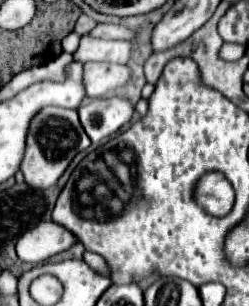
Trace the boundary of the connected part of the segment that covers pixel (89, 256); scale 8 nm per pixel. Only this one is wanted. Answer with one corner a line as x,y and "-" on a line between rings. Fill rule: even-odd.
84,251
84,261
86,261
94,271
98,271
98,273
102,273
102,275
110,275
110,269
106,267
104,259
98,257
96,253
92,253
92,251

